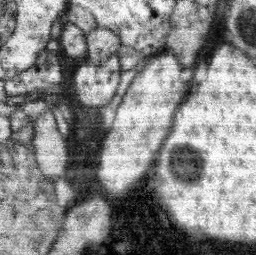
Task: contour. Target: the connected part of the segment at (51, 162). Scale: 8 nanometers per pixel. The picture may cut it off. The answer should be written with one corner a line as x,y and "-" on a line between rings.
45,111
34,120
32,140
34,157
41,175
49,182
57,182
68,172
70,164
67,140
59,132
53,113

